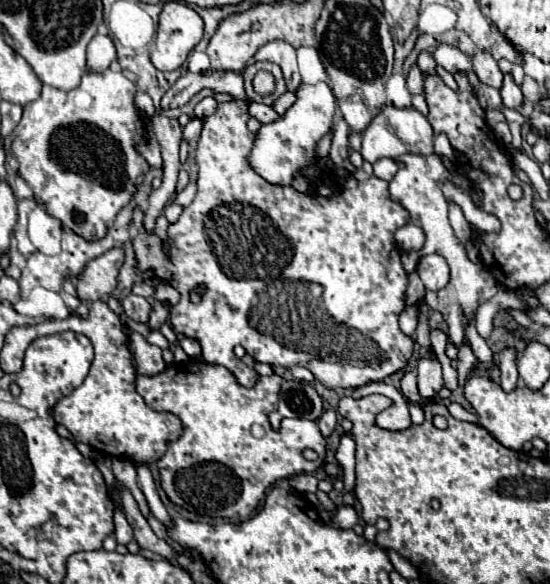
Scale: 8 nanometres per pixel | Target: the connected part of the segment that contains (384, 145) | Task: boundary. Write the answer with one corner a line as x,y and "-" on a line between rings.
393,105
383,107
383,113
371,121
367,133
363,133
361,155
365,161
375,163
379,157
399,157
405,153
431,155
433,153
433,127
417,109
395,109

